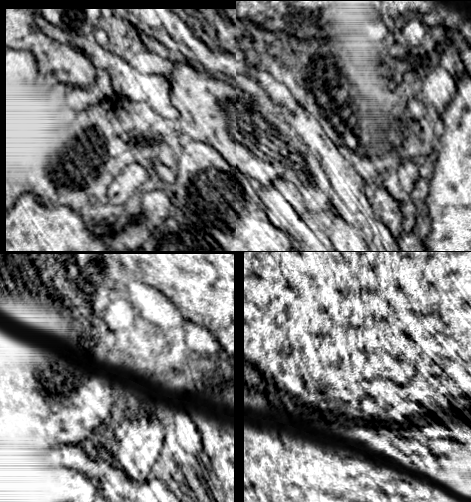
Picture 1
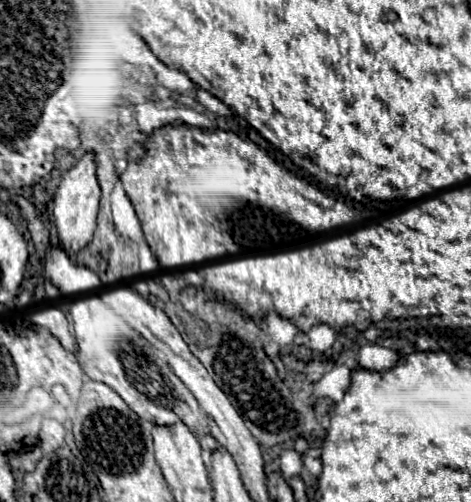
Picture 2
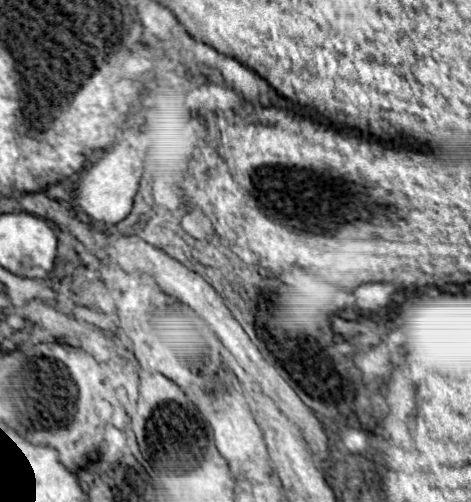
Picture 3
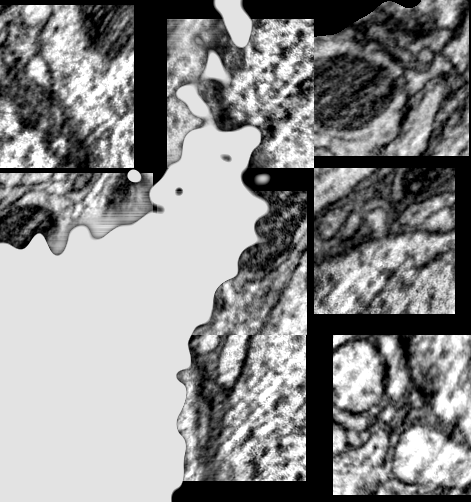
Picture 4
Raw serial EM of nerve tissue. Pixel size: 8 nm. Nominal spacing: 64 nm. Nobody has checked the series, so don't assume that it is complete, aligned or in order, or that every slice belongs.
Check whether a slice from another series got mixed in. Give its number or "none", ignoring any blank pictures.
none

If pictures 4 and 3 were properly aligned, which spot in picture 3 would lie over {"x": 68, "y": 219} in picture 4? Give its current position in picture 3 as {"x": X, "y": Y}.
{"x": 165, "y": 387}

